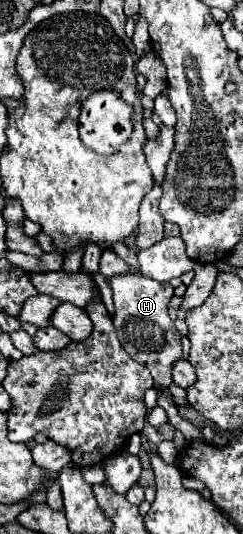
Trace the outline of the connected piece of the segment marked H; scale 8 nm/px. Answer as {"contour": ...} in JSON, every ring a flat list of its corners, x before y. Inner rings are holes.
{"contour":[[140,272,132,274,116,274,108,280,114,298,114,314,112,322,118,334,122,348,134,358,138,364,144,364,154,378,156,386,172,384,172,364,182,358,180,334,174,328,174,322,168,316,168,300,174,294,170,284,156,282,152,278,142,276]]}

